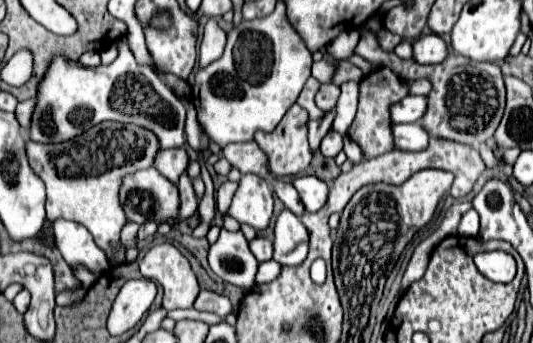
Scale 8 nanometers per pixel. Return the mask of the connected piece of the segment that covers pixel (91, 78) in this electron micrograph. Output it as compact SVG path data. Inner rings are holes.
M127 42L119 44L119 56L109 66L101 64L97 68L85 68L79 62L55 56L41 80L41 86L37 86L29 138L43 144L65 142L103 120L145 128L157 136L161 148L179 148L185 144L183 102L151 68L135 62Z

